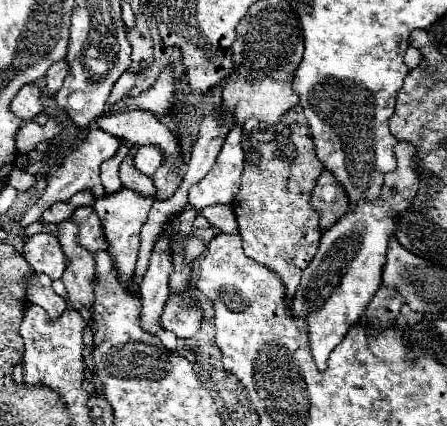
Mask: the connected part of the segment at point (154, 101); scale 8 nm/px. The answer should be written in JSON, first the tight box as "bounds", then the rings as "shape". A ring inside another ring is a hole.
{"bounds":[106,68,174,114],"shape":[[[166,68],[148,92],[144,92],[140,96],[134,96],[134,98],[126,96],[126,98],[118,100],[116,104],[112,104],[106,112],[150,110],[150,112],[156,112],[156,114],[166,114],[172,108],[172,96],[174,96],[174,76]]]}

